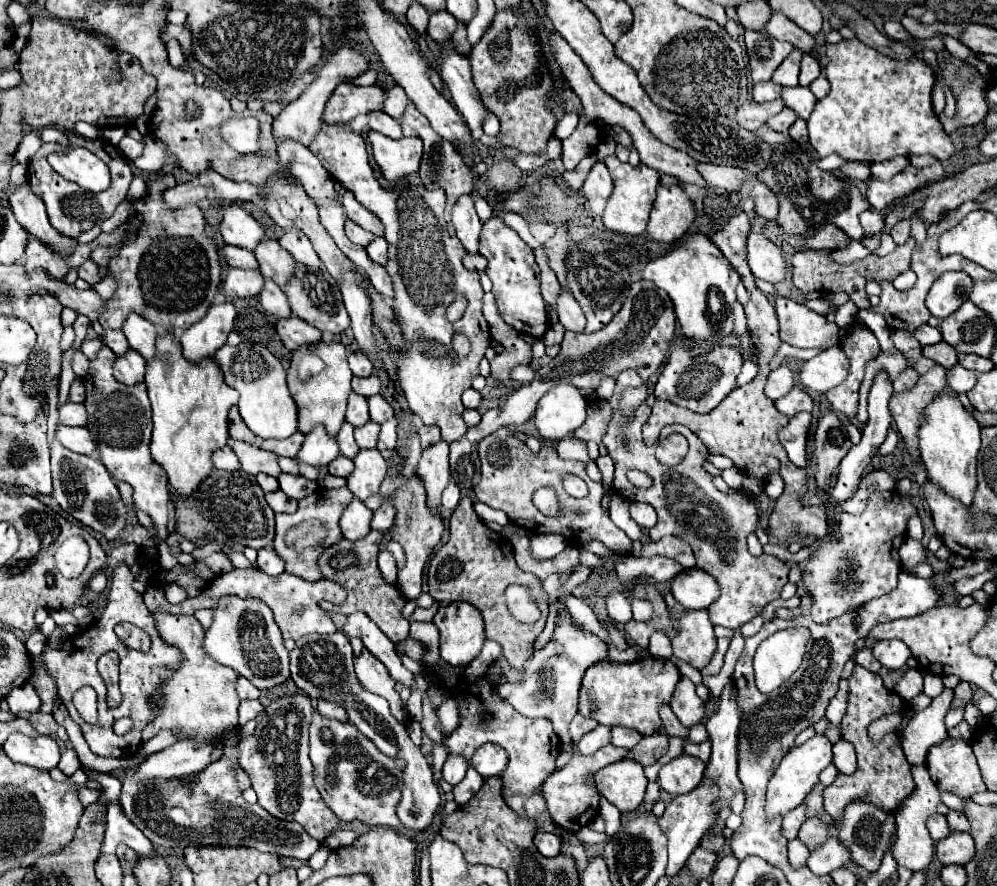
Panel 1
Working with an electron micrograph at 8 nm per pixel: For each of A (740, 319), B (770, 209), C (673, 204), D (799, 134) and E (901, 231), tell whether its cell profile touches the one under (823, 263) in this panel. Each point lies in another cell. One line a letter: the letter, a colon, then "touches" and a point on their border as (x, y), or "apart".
A: apart
B: apart
C: apart
D: apart
E: touches (905, 241)

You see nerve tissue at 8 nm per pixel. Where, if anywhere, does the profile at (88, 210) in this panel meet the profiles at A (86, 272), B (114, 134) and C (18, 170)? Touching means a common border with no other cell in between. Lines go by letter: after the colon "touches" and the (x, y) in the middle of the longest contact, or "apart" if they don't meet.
A: apart
B: touches (109, 141)
C: touches (27, 172)

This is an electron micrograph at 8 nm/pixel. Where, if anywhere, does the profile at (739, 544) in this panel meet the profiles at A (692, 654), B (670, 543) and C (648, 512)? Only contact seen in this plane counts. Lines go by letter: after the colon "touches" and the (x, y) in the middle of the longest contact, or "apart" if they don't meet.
A: touches (707, 612)
B: touches (683, 540)
C: touches (656, 515)

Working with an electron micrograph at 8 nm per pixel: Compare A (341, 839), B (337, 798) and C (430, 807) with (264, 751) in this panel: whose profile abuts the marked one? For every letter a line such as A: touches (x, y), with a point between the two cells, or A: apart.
A: touches (329, 835)
B: touches (312, 771)
C: touches (308, 696)

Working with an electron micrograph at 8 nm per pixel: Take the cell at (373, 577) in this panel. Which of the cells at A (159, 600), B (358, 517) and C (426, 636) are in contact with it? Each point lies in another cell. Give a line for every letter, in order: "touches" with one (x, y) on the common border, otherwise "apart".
A: touches (338, 585)
B: touches (357, 540)
C: touches (408, 630)

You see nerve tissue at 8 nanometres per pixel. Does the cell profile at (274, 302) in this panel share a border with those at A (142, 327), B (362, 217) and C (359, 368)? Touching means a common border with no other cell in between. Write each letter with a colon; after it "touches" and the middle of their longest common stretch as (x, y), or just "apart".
A: apart
B: apart
C: apart

